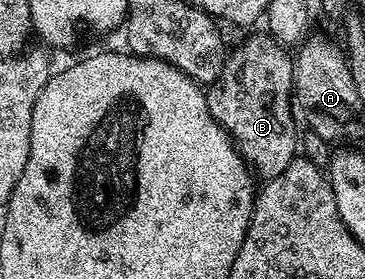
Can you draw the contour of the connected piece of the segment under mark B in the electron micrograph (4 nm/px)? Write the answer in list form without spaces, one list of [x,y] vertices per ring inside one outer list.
[[[273,36],[249,37],[226,56],[221,76],[205,95],[211,115],[229,132],[246,165],[261,179],[279,175],[299,153],[299,128],[293,118],[294,58],[289,53]]]

